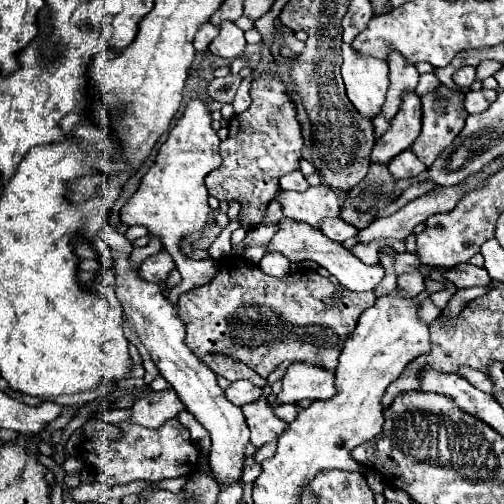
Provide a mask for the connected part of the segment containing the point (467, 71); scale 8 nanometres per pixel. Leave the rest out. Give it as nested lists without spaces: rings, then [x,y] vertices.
[[[465,66],[465,68],[457,70],[457,72],[453,74],[453,82],[459,84],[461,88],[469,88],[469,86],[475,82],[475,68]]]

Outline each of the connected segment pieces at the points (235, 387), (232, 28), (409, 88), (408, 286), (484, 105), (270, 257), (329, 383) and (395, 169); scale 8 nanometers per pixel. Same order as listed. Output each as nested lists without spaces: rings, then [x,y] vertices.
[[[237,380],[237,382],[231,382],[231,386],[225,390],[225,396],[235,406],[243,406],[249,402],[257,402],[263,396],[263,390],[253,386],[249,380]]]
[[[225,22],[221,24],[221,32],[219,36],[209,44],[209,50],[215,54],[215,56],[221,56],[221,58],[239,58],[243,56],[243,50],[245,50],[247,42],[243,38],[243,30],[237,28],[233,22]]]
[[[391,52],[389,54],[389,78],[391,78],[391,86],[389,86],[389,94],[385,100],[385,106],[381,110],[381,116],[373,118],[373,130],[375,130],[375,138],[381,138],[387,130],[389,130],[389,122],[391,118],[397,114],[399,104],[401,104],[401,96],[405,92],[413,92],[417,88],[419,82],[419,74],[415,70],[413,64],[409,64],[401,54]]]
[[[409,272],[409,274],[397,276],[397,292],[401,296],[417,296],[423,290],[425,290],[425,284],[423,284],[421,272]]]
[[[481,88],[479,92],[467,92],[465,98],[463,98],[463,106],[465,106],[465,110],[469,114],[475,114],[475,112],[487,110],[495,98],[497,98],[497,92],[495,90]]]
[[[265,254],[259,262],[259,268],[275,278],[281,278],[289,272],[289,260],[285,260],[281,254]]]
[[[293,362],[287,368],[281,382],[283,388],[277,394],[279,404],[283,402],[297,404],[303,398],[327,400],[329,396],[335,394],[335,374],[317,364]]]
[[[409,148],[403,150],[401,154],[397,154],[397,156],[393,158],[393,162],[389,162],[387,166],[389,166],[391,174],[393,174],[397,180],[413,178],[413,176],[421,174],[421,172],[427,168],[427,166],[409,150]]]

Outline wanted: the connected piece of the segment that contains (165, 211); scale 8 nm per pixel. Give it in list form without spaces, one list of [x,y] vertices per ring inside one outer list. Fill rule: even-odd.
[[[193,98],[175,128],[169,132],[165,144],[159,148],[157,160],[143,176],[139,190],[121,208],[121,222],[125,226],[145,226],[149,236],[159,238],[163,248],[172,256],[182,277],[181,283],[168,296],[169,302],[175,306],[182,293],[210,282],[218,273],[217,262],[189,259],[181,253],[180,242],[193,232],[203,230],[207,224],[211,208],[207,204],[209,194],[203,180],[221,164],[219,142],[219,136],[211,128],[207,106],[199,98]]]

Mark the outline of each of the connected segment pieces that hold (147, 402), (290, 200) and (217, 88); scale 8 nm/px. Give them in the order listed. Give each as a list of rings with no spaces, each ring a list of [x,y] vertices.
[[[173,388],[163,392],[149,392],[141,396],[131,408],[131,422],[141,424],[145,428],[159,428],[163,422],[177,418],[179,412],[185,410],[185,404],[177,398]]]
[[[311,186],[305,192],[279,192],[283,214],[297,222],[305,222],[319,228],[321,220],[337,218],[341,204],[337,194],[329,186]]]
[[[225,76],[225,78],[213,78],[207,86],[207,94],[209,98],[221,102],[221,104],[227,104],[227,102],[233,102],[235,98],[235,92],[241,84],[241,76]]]

